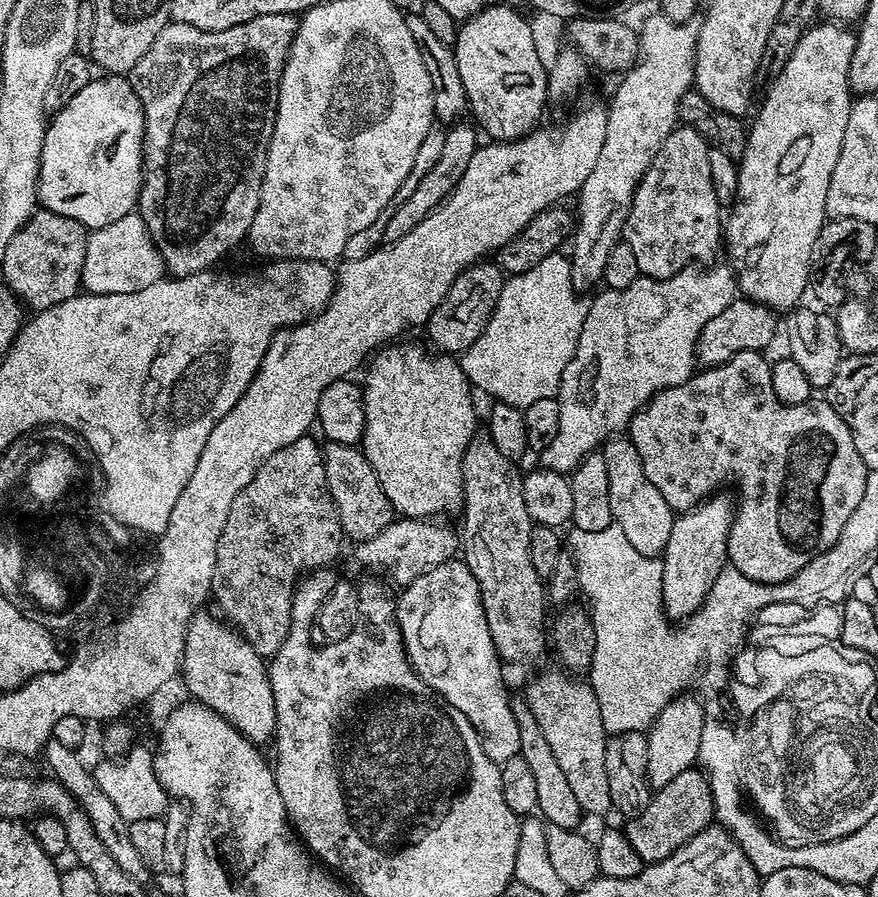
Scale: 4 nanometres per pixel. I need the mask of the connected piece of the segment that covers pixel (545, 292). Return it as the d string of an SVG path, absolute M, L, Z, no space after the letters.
M553 254L542 258L530 270L509 275L498 298L498 306L492 312L488 324L479 338L459 357L462 370L473 389L493 396L493 401L509 404L521 410L529 408L541 398L556 396L560 391L562 370L566 362L574 358L578 346L578 334L582 334L582 322L588 313L588 304L572 281L572 261L567 255Z

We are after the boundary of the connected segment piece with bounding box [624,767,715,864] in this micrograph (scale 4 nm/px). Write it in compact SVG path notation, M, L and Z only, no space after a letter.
M691 767L657 789L649 799L646 810L627 821L624 833L640 860L646 864L656 863L668 858L674 850L680 849L686 841L709 827L714 817L711 781L701 769Z

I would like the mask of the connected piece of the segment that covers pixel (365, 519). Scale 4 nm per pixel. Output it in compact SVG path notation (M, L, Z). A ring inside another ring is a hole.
M331 442L325 443L322 451L326 466L326 482L334 506L338 510L345 537L352 542L363 542L386 530L386 526L390 526L394 519L394 509L390 498L386 498L386 490L382 490L374 474L374 466L370 466L363 451L354 444Z

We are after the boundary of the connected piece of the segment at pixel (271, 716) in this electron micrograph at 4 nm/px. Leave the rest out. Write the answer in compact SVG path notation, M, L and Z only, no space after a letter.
M201 610L186 630L182 680L193 701L207 705L257 746L276 735L274 694L268 681L265 657L260 656L233 625L219 615L207 616Z

